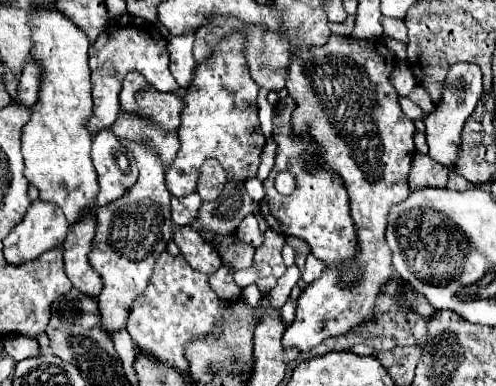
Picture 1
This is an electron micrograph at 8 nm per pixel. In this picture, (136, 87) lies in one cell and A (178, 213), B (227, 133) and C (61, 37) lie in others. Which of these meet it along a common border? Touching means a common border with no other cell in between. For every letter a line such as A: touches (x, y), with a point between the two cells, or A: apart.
A: apart
B: touches (180, 111)
C: apart

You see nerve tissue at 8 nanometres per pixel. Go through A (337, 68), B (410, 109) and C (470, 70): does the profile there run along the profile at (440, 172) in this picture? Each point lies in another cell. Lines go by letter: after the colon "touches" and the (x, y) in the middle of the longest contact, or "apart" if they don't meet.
A: touches (409, 172)
B: apart
C: touches (438, 161)

